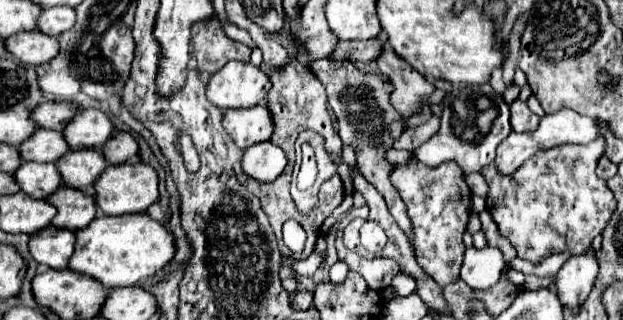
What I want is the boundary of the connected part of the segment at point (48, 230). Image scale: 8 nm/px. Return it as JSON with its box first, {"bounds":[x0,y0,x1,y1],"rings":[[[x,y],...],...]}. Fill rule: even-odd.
{"bounds":[28,226,74,270],"rings":[[[54,226],[42,228],[42,232],[36,232],[30,236],[28,242],[30,256],[52,270],[66,270],[66,264],[74,252],[74,234],[66,230],[58,230]]]}

